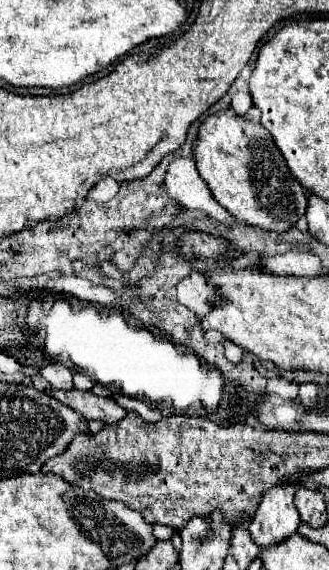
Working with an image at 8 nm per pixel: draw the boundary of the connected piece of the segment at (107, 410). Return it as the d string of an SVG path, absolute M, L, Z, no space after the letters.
M53 389L51 395L59 399L63 405L69 405L83 413L87 419L97 419L105 423L117 423L121 421L127 411L119 407L111 397L101 397L95 395L93 391L79 391L79 389L69 389L69 391L57 391Z

